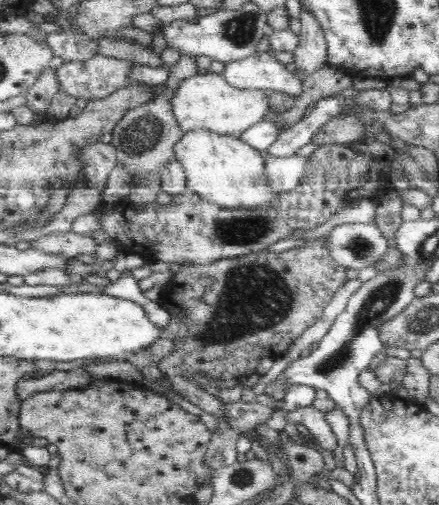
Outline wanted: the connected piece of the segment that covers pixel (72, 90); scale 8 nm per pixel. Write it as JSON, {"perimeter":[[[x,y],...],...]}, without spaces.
{"perimeter":[[[96,55],[86,61],[70,61],[63,63],[56,69],[55,74],[59,83],[59,89],[72,97],[82,98],[87,101],[104,99],[118,88],[128,87],[132,84],[148,85],[145,83],[136,83],[130,80],[130,73],[133,62],[127,60],[116,60],[104,55]]]}

